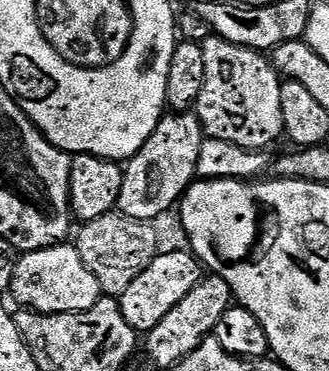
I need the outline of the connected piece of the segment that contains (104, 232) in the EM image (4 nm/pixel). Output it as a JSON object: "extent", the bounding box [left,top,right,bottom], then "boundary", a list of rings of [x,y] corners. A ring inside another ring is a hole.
{"extent":[76,211,160,297],"boundary":[[[113,211],[95,220],[87,220],[81,225],[82,233],[76,236],[76,247],[80,258],[96,274],[103,293],[112,297],[121,296],[125,288],[148,265],[160,255],[158,232],[153,223],[136,218],[128,218],[123,212]]]}

